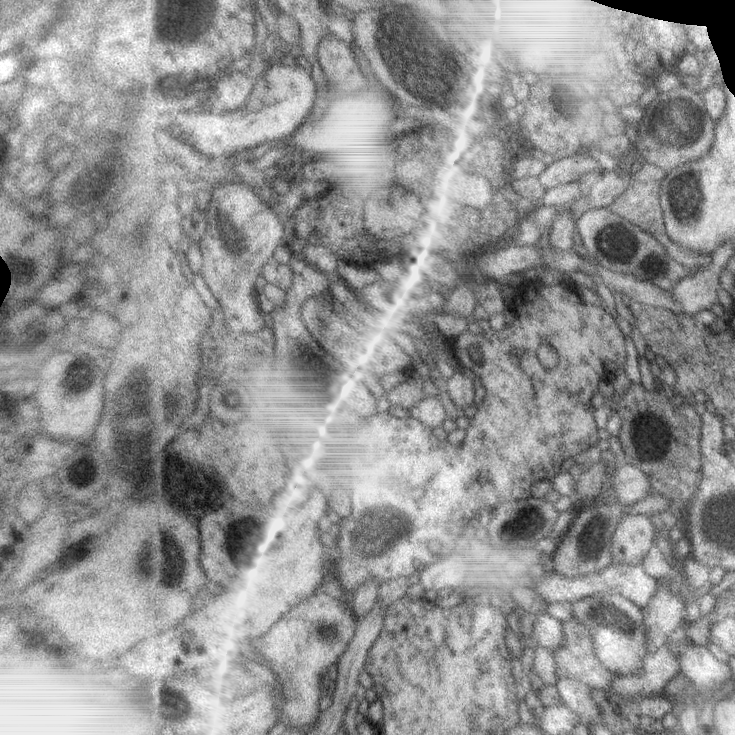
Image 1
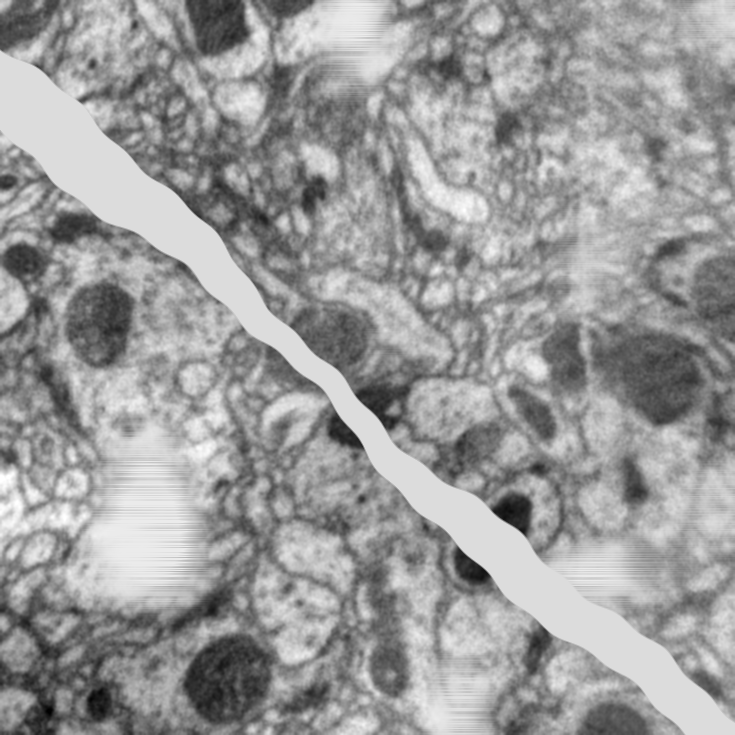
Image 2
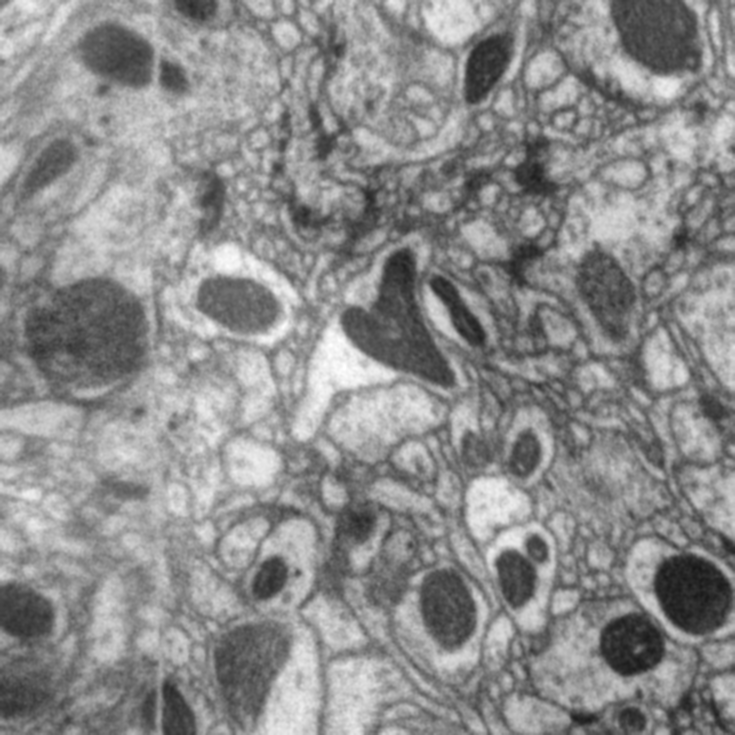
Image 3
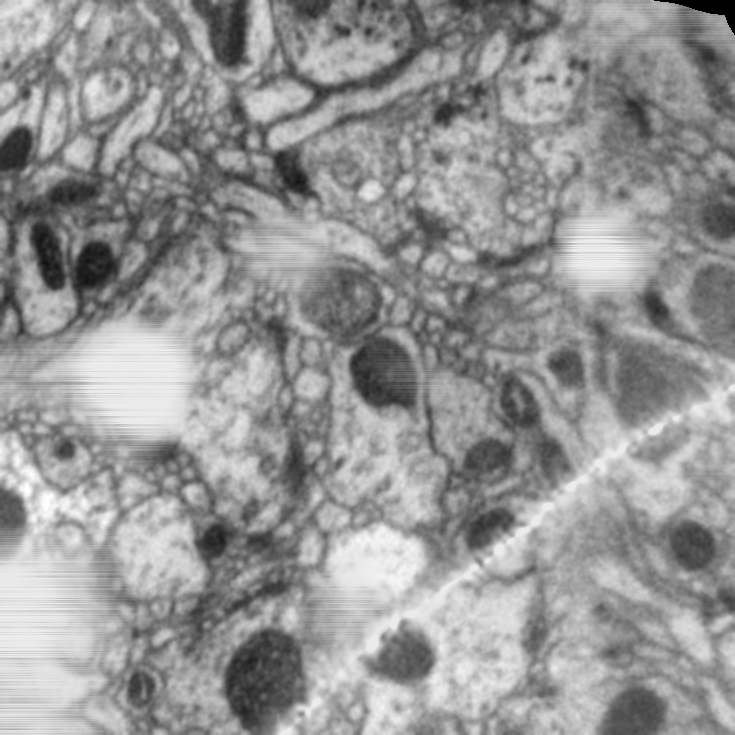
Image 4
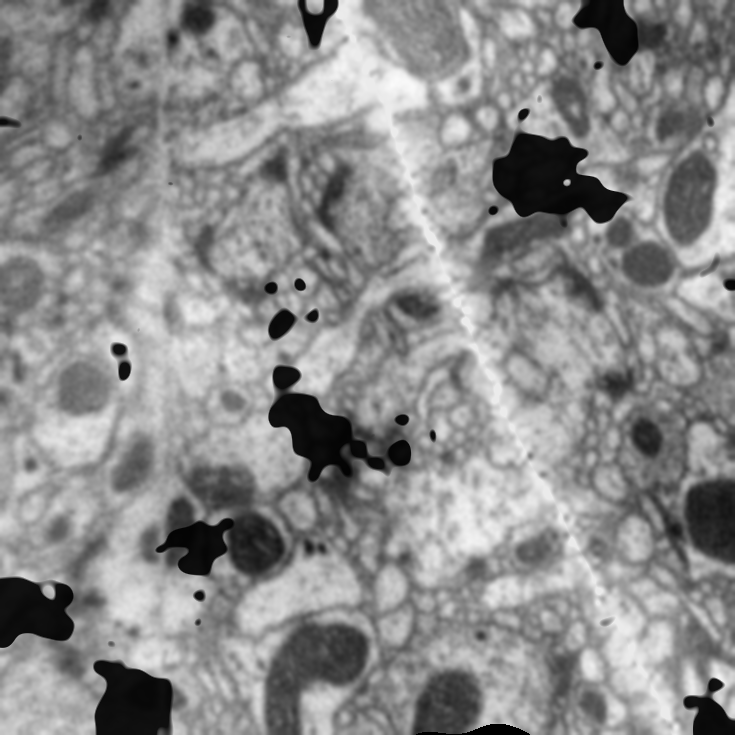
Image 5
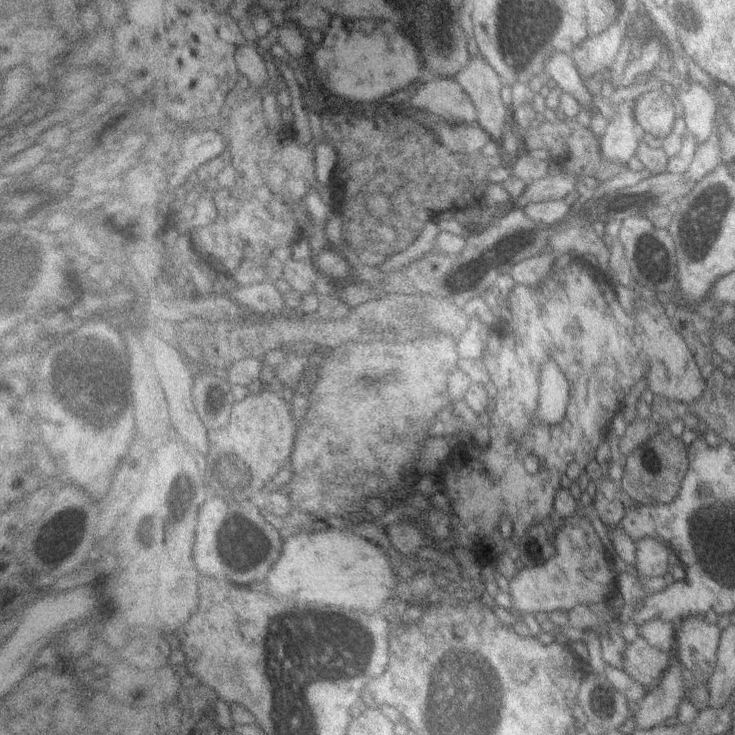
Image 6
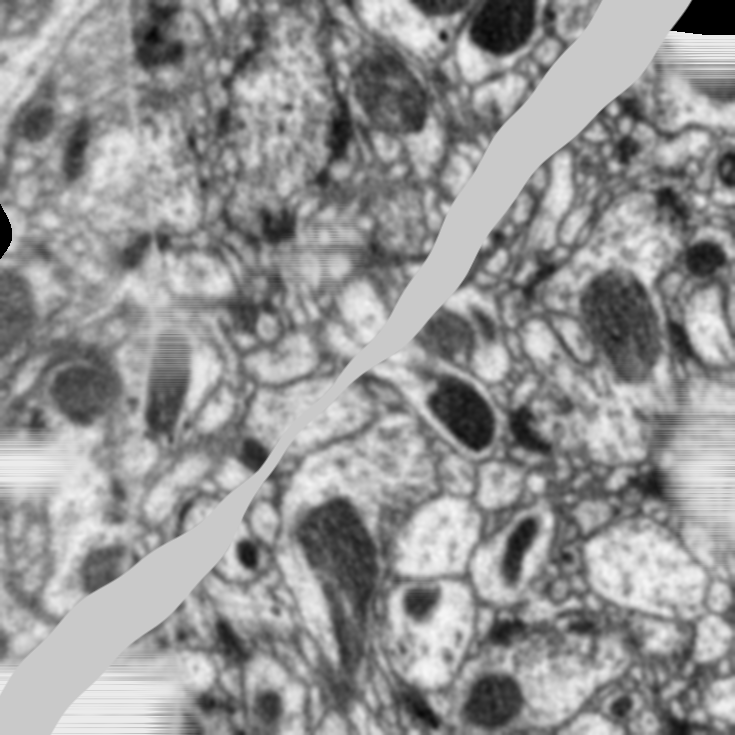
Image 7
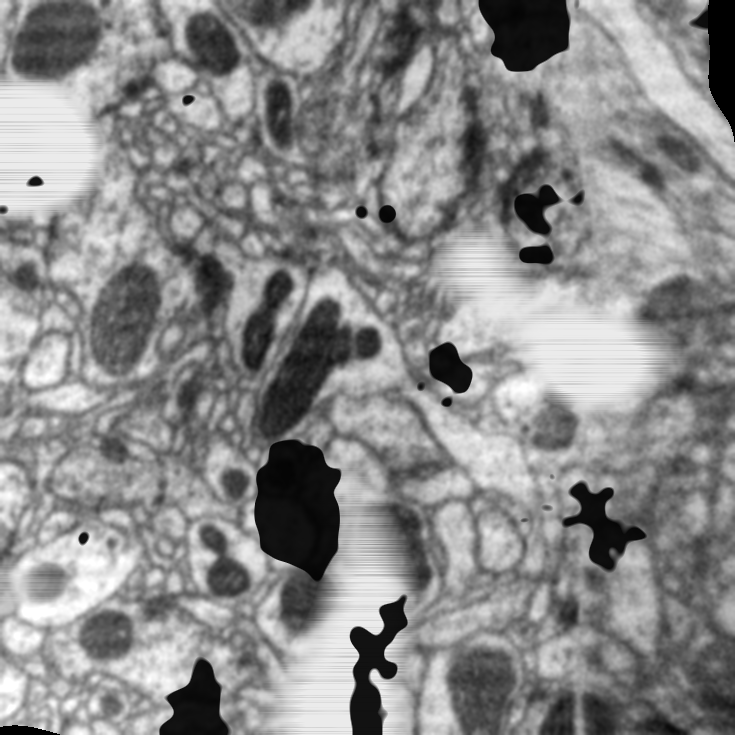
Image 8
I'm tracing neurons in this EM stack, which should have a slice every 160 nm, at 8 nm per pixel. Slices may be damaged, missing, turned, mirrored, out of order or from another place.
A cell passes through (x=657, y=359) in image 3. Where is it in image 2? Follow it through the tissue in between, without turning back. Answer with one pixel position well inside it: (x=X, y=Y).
(x=1, y=299)

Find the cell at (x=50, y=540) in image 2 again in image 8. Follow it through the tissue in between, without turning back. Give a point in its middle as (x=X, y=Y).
(x=59, y=521)

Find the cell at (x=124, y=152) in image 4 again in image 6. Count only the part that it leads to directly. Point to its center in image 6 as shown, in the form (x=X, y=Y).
(x=562, y=69)

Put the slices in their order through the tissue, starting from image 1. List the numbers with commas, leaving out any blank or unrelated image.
1, 5, 6, 4, 2, 7, 8, 3

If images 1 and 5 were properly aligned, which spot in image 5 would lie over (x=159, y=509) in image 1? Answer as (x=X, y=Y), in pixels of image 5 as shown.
(x=163, y=508)

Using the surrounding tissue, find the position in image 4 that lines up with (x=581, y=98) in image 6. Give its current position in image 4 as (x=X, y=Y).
(x=177, y=74)

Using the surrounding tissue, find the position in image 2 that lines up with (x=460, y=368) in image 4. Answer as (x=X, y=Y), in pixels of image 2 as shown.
(x=463, y=372)

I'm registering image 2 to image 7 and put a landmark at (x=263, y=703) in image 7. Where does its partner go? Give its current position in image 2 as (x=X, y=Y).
(x=491, y=714)

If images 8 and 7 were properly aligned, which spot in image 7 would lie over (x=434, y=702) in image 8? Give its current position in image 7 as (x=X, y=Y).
(x=319, y=714)

